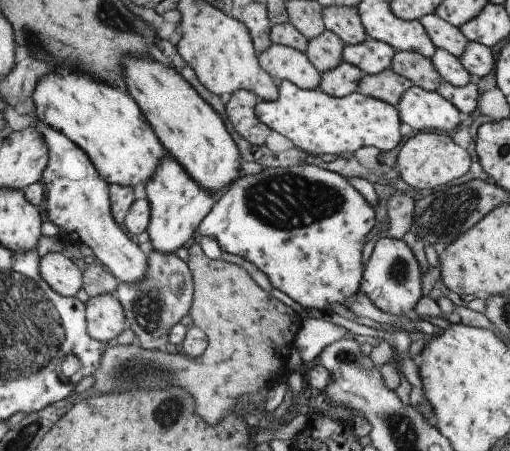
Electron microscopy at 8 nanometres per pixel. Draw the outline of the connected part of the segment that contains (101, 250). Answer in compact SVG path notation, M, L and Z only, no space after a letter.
M41 123L39 127L48 150L46 168L42 174L42 182L46 186L46 212L49 220L58 226L61 238L73 245L76 242L88 244L98 260L120 283L132 284L142 280L148 270L148 256L112 218L108 182L98 176L86 153L65 133Z

